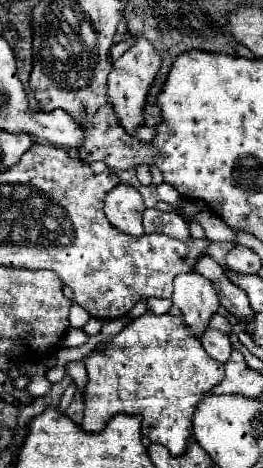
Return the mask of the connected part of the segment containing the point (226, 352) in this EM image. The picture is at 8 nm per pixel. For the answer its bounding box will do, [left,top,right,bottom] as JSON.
[200,330,230,362]

